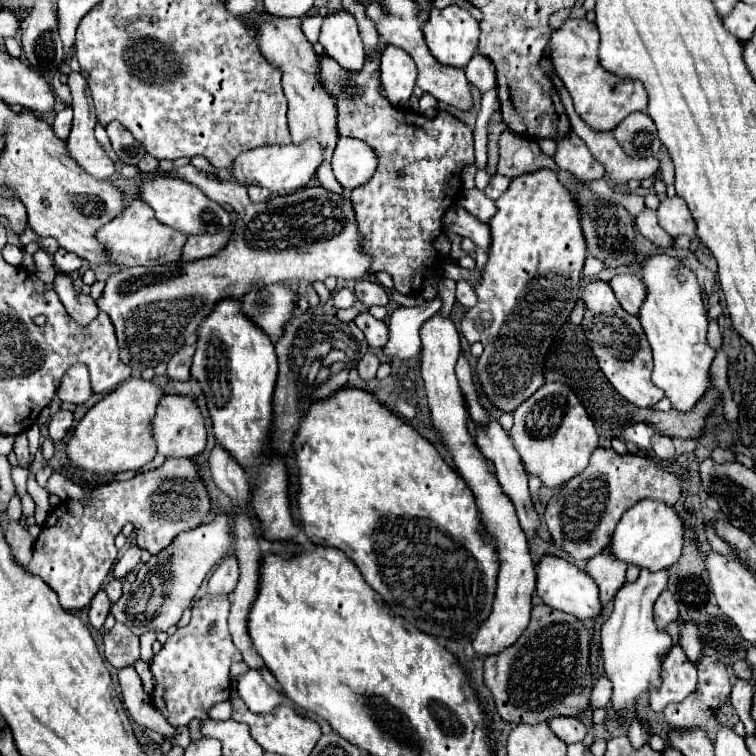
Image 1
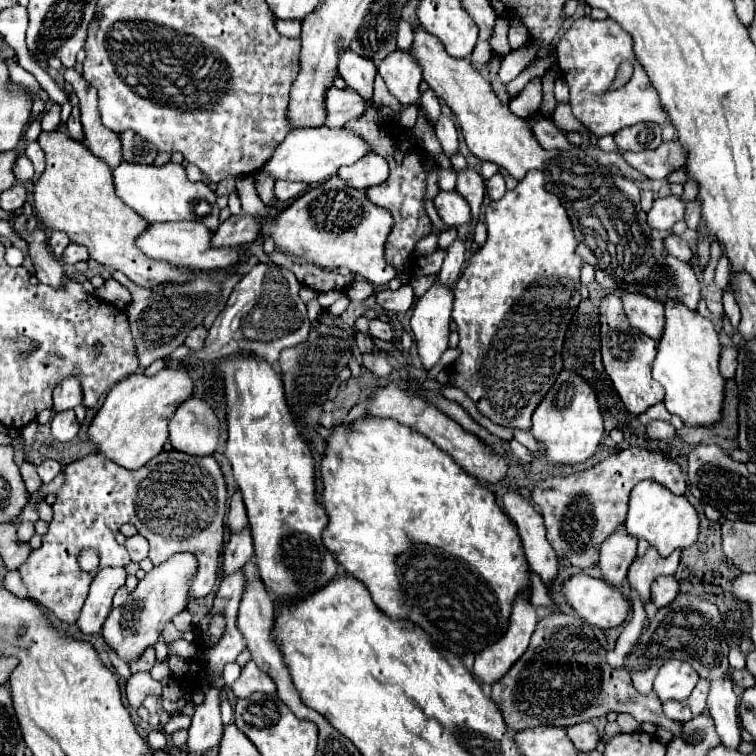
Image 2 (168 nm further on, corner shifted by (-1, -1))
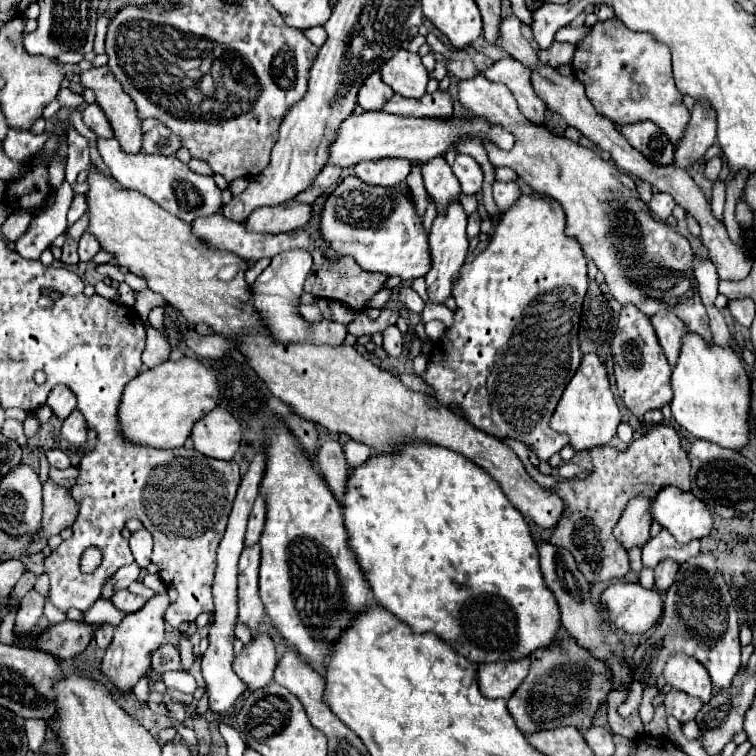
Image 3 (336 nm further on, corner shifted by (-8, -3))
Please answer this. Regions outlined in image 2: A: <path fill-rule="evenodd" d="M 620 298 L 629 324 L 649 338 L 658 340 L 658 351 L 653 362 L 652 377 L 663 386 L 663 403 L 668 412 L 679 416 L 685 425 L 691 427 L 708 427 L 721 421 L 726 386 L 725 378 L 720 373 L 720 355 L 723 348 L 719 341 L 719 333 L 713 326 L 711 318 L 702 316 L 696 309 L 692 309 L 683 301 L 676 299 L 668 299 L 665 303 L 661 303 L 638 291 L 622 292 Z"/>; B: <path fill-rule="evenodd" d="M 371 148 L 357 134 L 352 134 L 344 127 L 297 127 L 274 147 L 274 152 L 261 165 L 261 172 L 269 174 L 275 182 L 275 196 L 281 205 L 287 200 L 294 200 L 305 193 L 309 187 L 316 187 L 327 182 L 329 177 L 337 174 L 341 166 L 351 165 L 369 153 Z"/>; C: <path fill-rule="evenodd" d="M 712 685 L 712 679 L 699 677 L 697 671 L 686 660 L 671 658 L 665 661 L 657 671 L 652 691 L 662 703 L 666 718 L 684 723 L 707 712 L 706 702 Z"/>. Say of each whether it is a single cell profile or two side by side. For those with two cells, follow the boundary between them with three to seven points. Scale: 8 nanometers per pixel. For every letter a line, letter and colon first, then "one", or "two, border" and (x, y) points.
A: two, border (663, 303), (663, 325), (660, 337), (657, 339)
B: two, border (276, 181), (299, 181), (309, 186)
C: two, border (700, 677), (688, 696), (683, 699), (667, 700), (662, 703)

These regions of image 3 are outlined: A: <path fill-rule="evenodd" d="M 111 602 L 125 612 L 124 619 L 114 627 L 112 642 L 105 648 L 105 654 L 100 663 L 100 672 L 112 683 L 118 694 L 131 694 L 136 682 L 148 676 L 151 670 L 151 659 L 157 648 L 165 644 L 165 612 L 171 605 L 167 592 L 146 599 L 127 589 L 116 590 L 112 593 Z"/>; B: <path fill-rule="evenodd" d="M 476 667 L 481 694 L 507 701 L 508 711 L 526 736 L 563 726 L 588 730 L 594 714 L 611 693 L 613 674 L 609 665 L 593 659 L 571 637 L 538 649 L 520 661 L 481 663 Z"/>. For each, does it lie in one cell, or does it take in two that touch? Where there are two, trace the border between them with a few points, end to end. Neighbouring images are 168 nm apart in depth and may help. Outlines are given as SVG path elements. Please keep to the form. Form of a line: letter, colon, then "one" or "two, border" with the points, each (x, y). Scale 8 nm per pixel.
A: two, border (147, 599), (137, 610), (125, 614)
B: two, border (529, 657), (527, 676), (506, 700)

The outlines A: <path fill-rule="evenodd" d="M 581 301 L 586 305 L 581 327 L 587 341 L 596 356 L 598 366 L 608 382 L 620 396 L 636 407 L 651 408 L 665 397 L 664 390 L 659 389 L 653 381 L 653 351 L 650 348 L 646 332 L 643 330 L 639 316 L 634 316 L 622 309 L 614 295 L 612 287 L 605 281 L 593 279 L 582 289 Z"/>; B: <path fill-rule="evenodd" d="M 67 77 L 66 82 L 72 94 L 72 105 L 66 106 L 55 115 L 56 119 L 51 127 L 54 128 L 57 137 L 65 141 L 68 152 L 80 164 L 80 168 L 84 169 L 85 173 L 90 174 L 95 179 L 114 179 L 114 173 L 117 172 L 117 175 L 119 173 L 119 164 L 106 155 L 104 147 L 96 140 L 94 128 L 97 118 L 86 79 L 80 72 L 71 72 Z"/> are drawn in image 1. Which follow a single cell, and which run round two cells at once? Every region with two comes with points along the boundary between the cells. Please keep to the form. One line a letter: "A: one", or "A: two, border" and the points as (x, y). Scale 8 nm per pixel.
A: one
B: two, border (71, 106), (72, 124), (65, 141)

